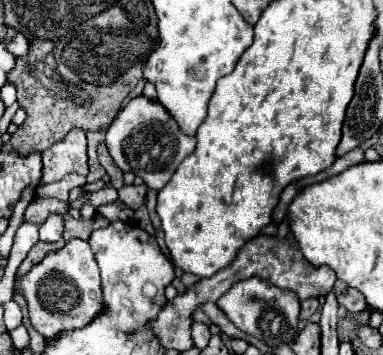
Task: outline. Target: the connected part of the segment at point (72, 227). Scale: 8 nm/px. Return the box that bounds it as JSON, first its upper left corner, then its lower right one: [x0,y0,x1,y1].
[63,214,109,240]

